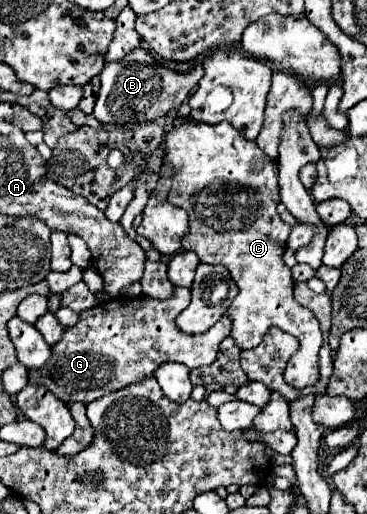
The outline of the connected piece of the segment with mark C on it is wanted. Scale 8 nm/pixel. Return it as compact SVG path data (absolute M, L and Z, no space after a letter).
M183 123L175 125L165 133L163 155L161 161L171 165L175 171L173 187L167 195L169 203L185 209L189 213L191 231L183 239L185 251L195 251L201 263L221 263L231 271L239 287L239 295L233 299L227 317L231 319L231 337L239 345L239 349L253 349L261 343L265 329L279 327L291 335L295 335L301 343L301 349L291 357L285 369L285 381L293 387L307 387L317 381L317 351L323 345L321 329L313 313L301 307L293 299L293 277L291 269L283 263L285 241L291 233L291 225L283 223L277 213L279 205L279 185L277 185L277 161L269 159L255 141L247 141L231 123Z

